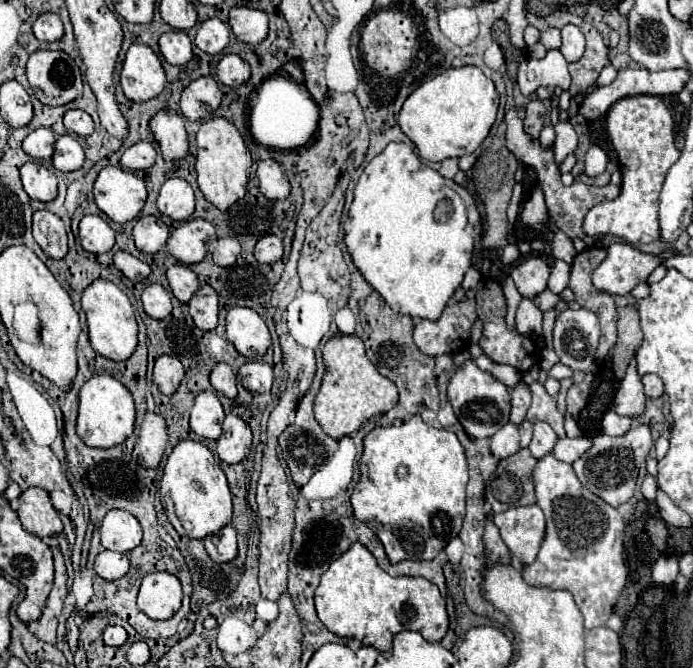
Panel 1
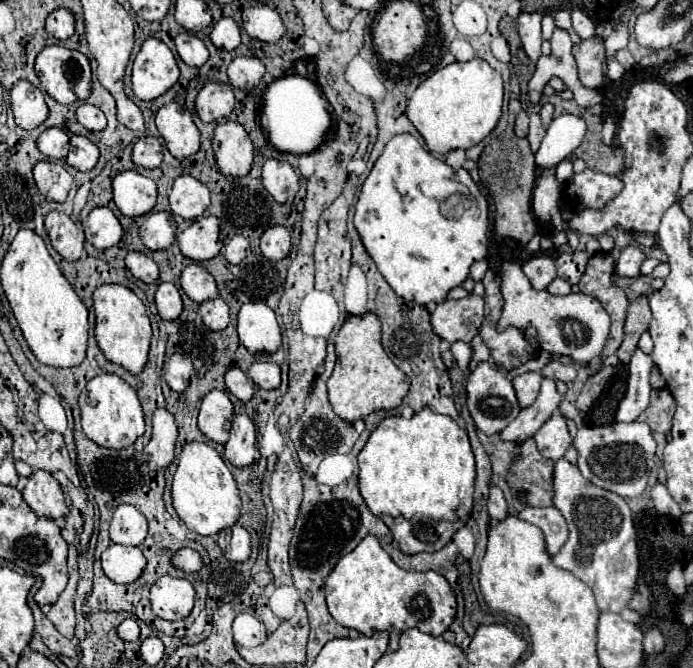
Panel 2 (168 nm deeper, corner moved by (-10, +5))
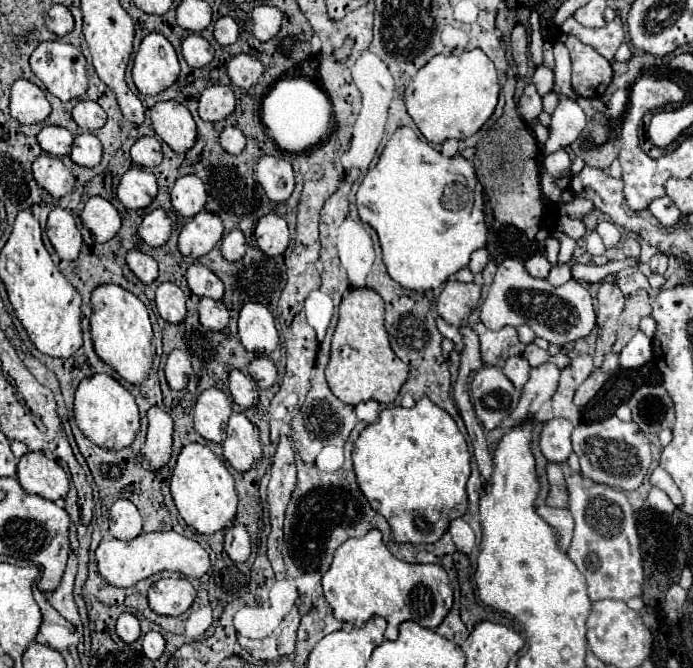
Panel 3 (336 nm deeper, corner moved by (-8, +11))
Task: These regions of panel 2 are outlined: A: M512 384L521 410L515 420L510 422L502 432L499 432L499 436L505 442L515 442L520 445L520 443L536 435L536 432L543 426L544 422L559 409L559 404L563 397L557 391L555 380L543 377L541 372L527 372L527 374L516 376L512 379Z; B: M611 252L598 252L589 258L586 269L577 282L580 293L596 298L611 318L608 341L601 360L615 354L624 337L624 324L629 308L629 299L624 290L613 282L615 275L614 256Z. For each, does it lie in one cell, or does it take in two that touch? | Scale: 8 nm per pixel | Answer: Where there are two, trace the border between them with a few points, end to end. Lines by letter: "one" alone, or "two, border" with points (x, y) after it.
A: two, border (543, 377), (533, 402), (521, 409)
B: one

